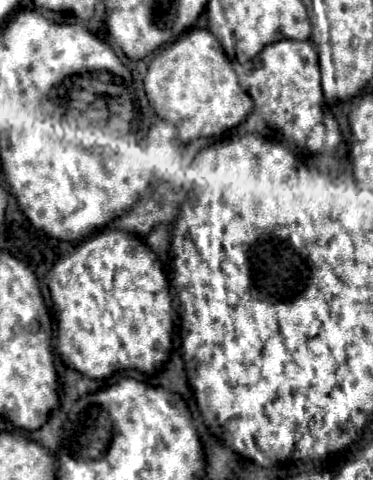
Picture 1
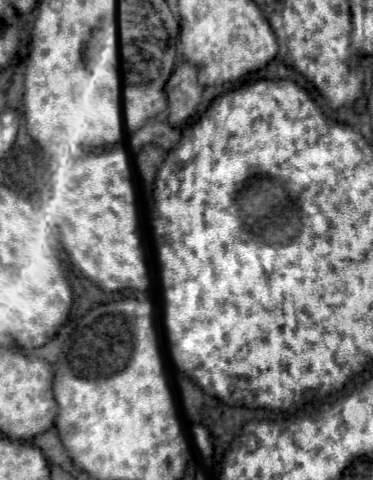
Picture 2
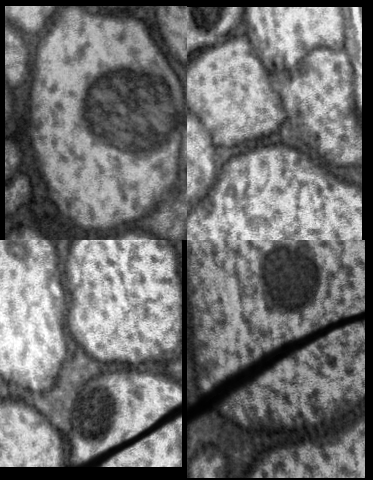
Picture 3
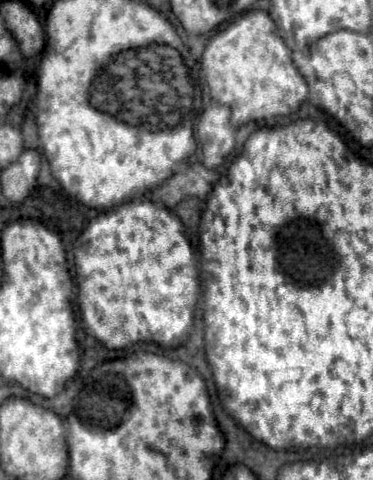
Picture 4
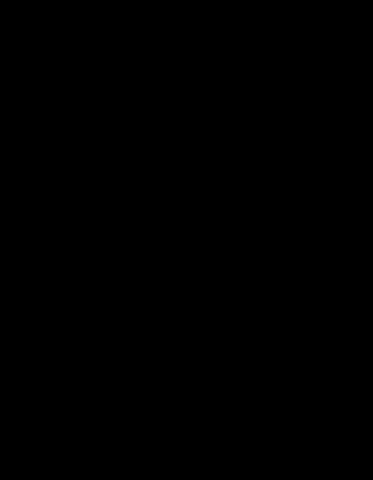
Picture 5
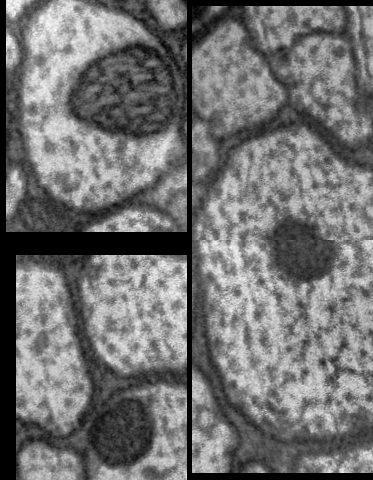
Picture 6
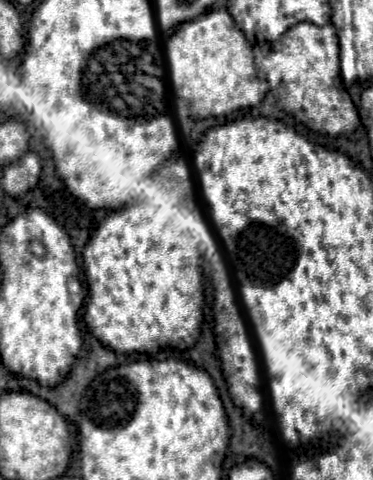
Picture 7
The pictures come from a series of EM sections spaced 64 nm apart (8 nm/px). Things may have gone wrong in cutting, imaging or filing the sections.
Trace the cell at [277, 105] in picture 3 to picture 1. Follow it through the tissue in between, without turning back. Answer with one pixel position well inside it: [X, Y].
[191, 83]

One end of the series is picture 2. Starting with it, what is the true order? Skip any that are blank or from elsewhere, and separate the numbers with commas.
2, 6, 4, 1, 7, 3

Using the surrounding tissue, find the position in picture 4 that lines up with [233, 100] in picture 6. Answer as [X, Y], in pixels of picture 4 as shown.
[254, 90]

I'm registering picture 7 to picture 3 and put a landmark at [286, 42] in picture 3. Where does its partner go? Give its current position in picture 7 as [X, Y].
[269, 16]

